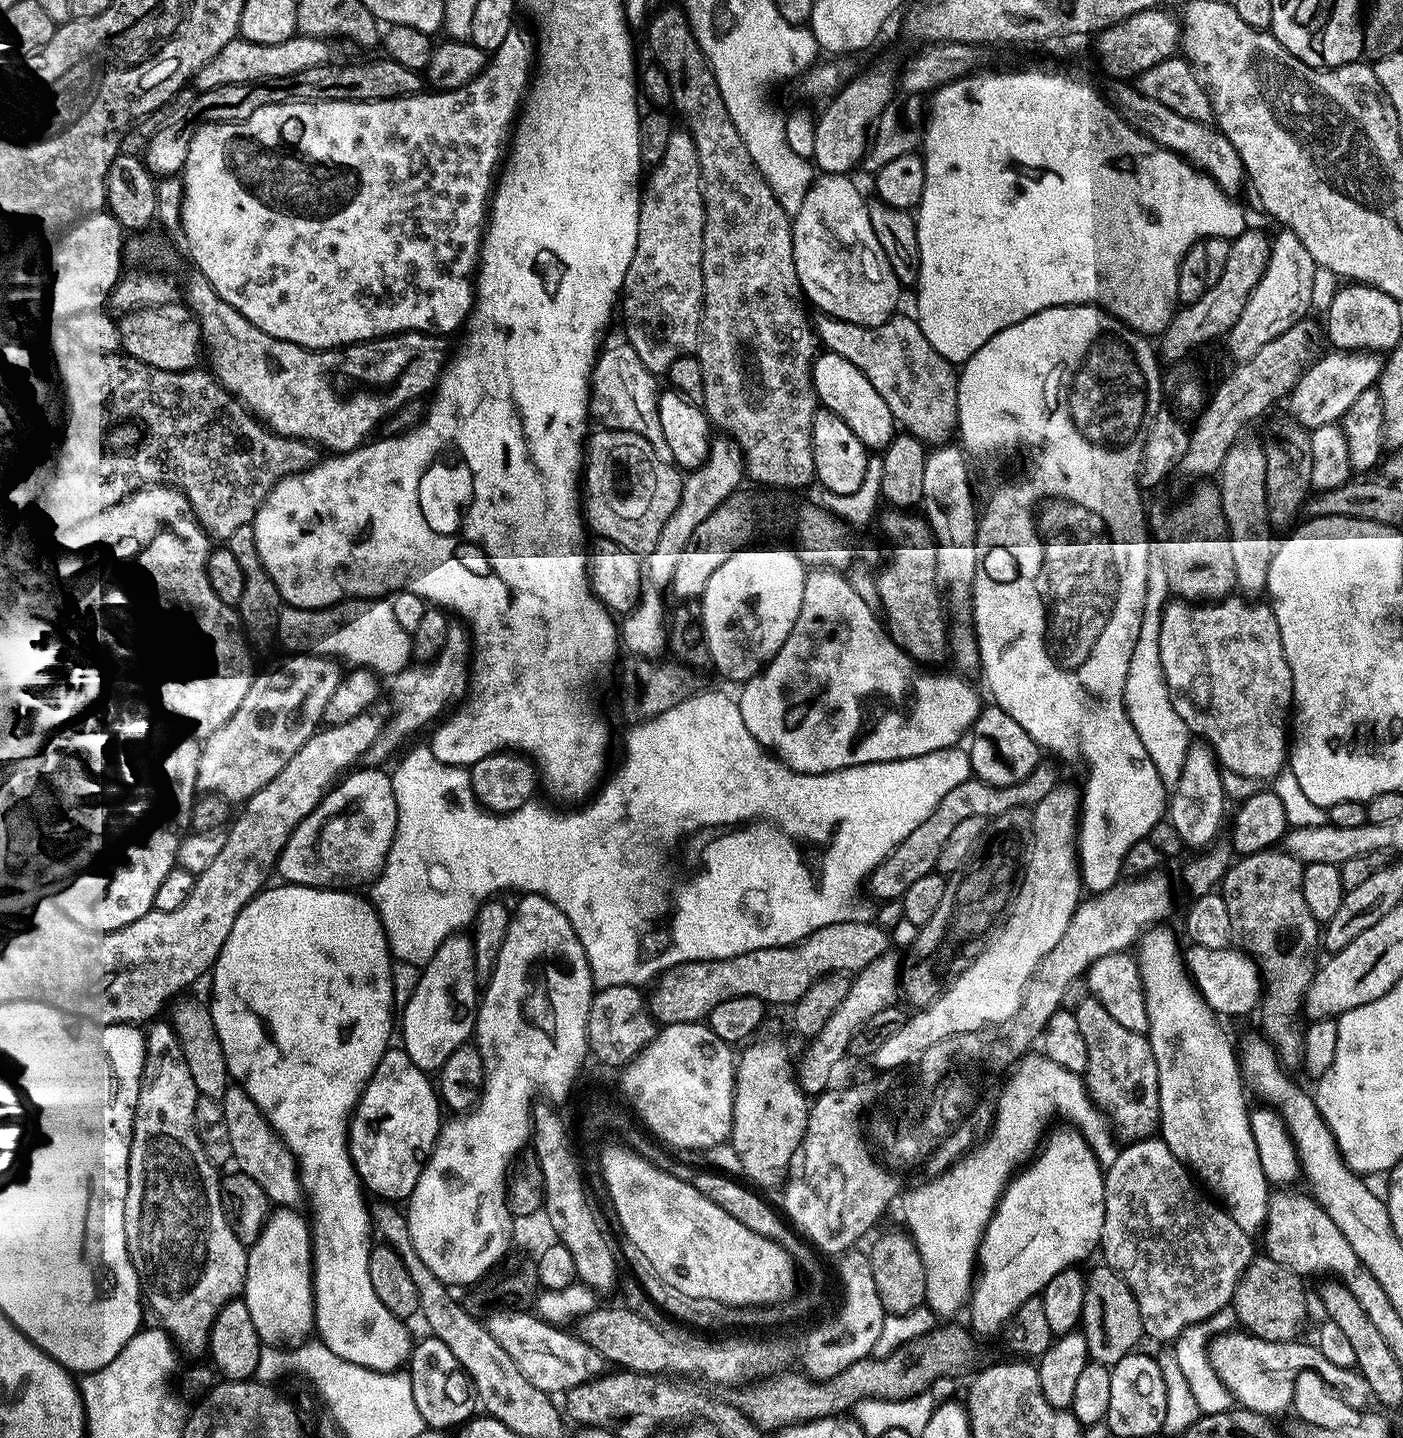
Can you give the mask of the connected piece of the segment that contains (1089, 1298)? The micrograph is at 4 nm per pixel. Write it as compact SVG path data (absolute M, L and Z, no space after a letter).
M1099 1266L1090 1272L1090 1282L1086 1283L1084 1309L1080 1315L1082 1331L1090 1356L1097 1364L1109 1366L1117 1364L1131 1352L1137 1351L1139 1340L1144 1336L1142 1314L1138 1310L1138 1302L1130 1290L1128 1283L1118 1273L1107 1266Z

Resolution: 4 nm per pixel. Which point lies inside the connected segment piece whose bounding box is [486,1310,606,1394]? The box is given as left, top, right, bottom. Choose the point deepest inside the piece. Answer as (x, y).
(551, 1358)

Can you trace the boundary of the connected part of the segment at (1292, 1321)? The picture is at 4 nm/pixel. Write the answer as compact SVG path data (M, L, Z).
M1266 1254L1257 1255L1249 1262L1243 1278L1232 1295L1231 1307L1236 1308L1243 1331L1266 1342L1286 1342L1301 1335L1300 1327L1308 1316L1308 1296L1304 1293L1305 1281L1295 1276L1286 1266L1278 1266Z

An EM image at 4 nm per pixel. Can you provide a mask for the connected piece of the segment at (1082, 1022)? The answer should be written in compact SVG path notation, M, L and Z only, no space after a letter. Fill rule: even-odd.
M1091 994L1074 1011L1078 1018L1078 1030L1082 1030L1082 1038L1086 1042L1086 1066L1088 1068L1082 1073L1082 1079L1085 1088L1088 1089L1088 1097L1103 1110L1112 1123L1112 1131L1121 1141L1131 1142L1155 1137L1160 1126L1158 1062L1154 1062L1154 1050L1150 1046L1147 1035L1132 1033L1120 1026L1103 1009L1102 1003Z

